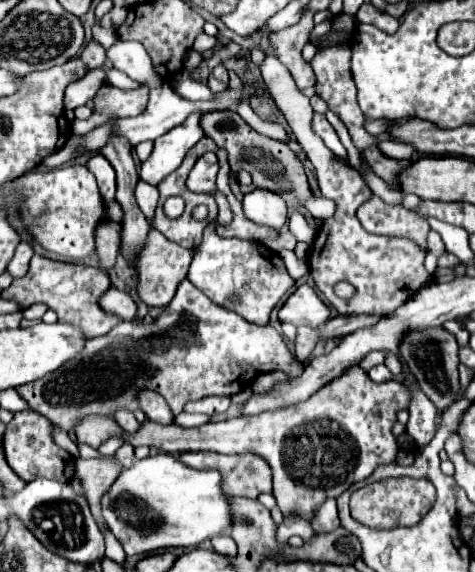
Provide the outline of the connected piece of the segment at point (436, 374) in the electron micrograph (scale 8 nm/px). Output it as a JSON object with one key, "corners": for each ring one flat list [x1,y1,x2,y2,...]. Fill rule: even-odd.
{"corners":[[439,326,425,330,409,330,399,342,399,352,405,358,419,388,437,408,443,410,445,406,453,404,459,390,459,374,457,374,459,360,457,360,457,340,451,332]]}

